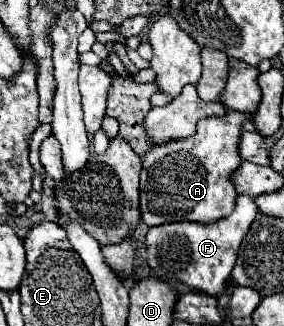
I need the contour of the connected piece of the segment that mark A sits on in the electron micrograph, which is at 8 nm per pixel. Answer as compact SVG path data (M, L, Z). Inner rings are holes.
M228 111L222 117L204 117L198 121L196 133L190 139L172 139L170 143L160 143L152 147L142 157L142 171L140 171L140 213L142 221L148 227L164 225L172 221L200 221L212 223L214 219L228 217L234 211L234 183L232 173L242 165L242 157L238 151L238 143L242 137L242 127L250 121L254 113L242 111Z

